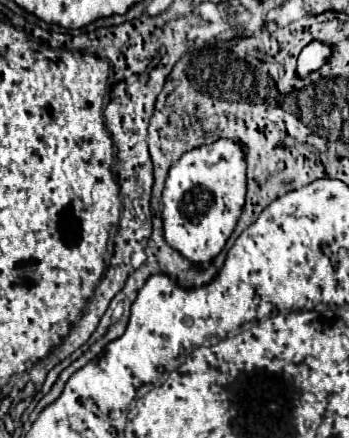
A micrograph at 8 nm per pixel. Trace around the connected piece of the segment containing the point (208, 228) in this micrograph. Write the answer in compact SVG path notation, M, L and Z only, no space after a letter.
M217 139L209 145L183 153L169 169L163 189L161 215L167 243L195 265L207 267L209 261L223 249L239 221L247 193L245 173L245 151L231 139Z

